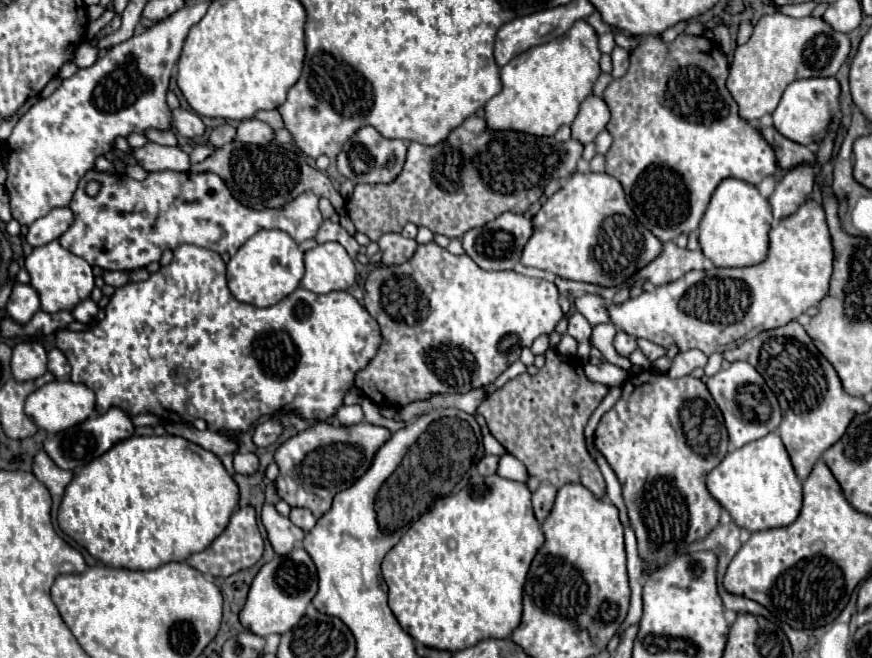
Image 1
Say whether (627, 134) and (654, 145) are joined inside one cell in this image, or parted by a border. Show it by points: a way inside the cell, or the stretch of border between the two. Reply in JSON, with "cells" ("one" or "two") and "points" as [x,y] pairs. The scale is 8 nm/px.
{"cells":"one","points":[[636,127]]}

